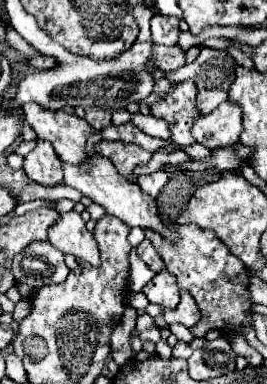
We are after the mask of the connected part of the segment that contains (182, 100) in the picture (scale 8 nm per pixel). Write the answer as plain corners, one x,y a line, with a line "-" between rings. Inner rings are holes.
192,80
180,82
176,90
172,90
160,104
152,106
150,114
162,116
170,122
172,142
178,146
192,146
196,140
192,138
192,126
200,118
200,110
196,110
196,94
198,88

